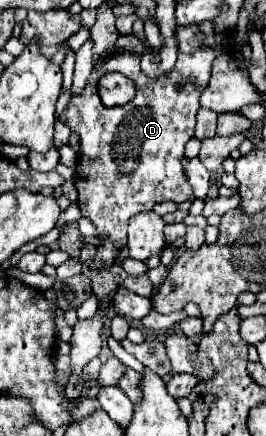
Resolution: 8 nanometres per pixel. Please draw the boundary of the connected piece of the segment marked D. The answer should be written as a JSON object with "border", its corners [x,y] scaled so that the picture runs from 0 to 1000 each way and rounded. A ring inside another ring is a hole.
{"border":[[[673,57],[673,62],[658,62],[658,89],[673,99],[665,103],[665,144],[635,167],[568,181],[523,154],[530,126],[485,122],[485,117],[425,117],[410,140],[350,154],[320,204],[297,218],[274,218],[252,250],[222,264],[222,278],[244,282],[297,314],[297,365],[289,365],[289,383],[282,383],[282,429],[297,438],[289,470],[297,470],[312,498],[350,507],[350,516],[365,521],[365,539],[380,544],[380,567],[365,571],[365,585],[357,585],[365,612],[425,608],[432,571],[470,562],[477,511],[508,489],[560,484],[560,479],[575,479],[575,470],[613,466],[613,461],[688,466],[695,456],[726,452],[718,424],[703,420],[703,406],[695,406],[695,392],[680,378],[688,346],[695,346],[695,328],[726,314],[733,264],[748,250],[748,222],[786,190],[793,149],[816,126],[853,117],[861,85],[846,76],[808,76],[816,103],[786,108],[763,99],[763,76],[748,71],[748,57]],[[402,163],[447,163],[515,190],[515,218],[500,232],[485,232],[462,245],[395,245],[380,236],[357,195],[365,195],[365,181],[380,172],[395,172]]]}

